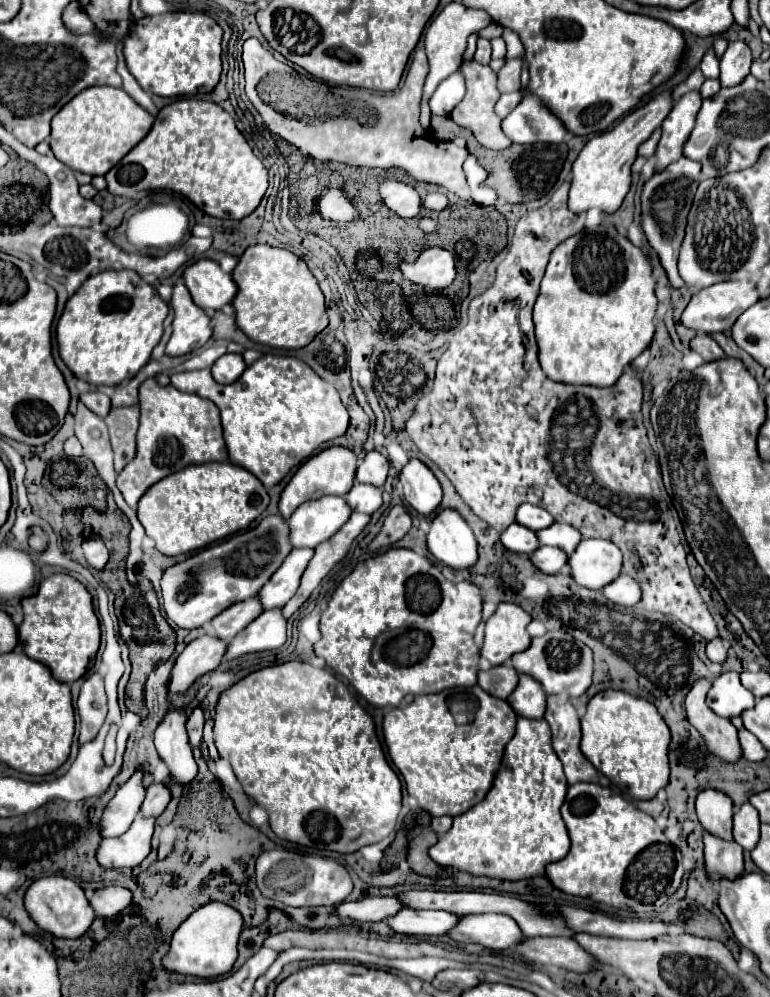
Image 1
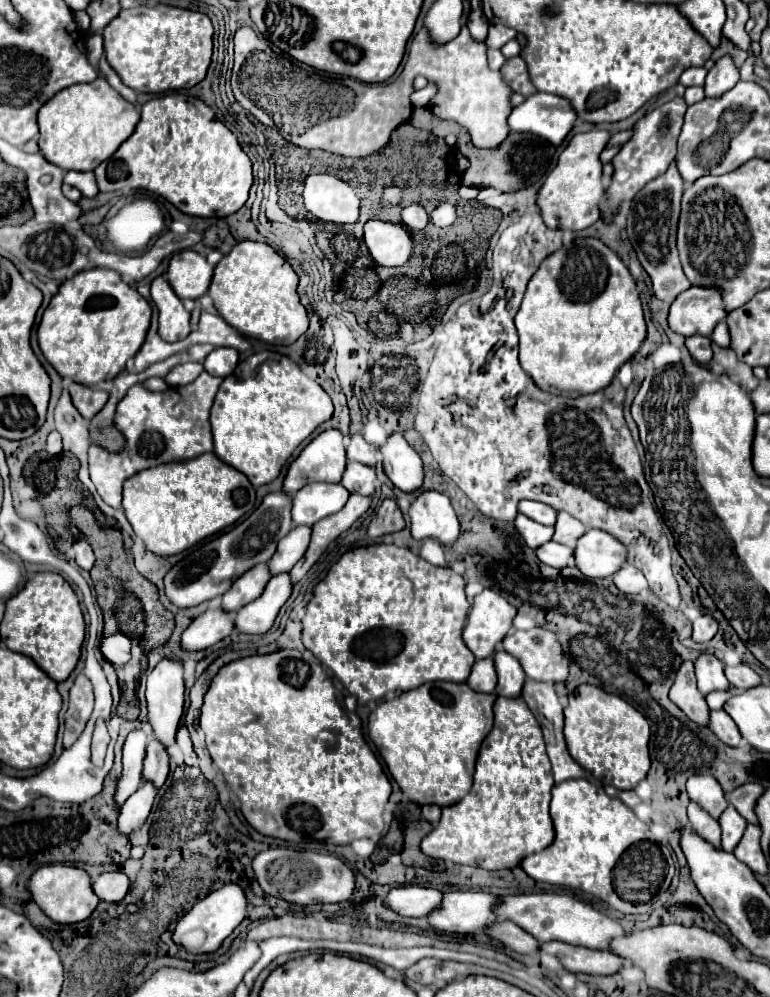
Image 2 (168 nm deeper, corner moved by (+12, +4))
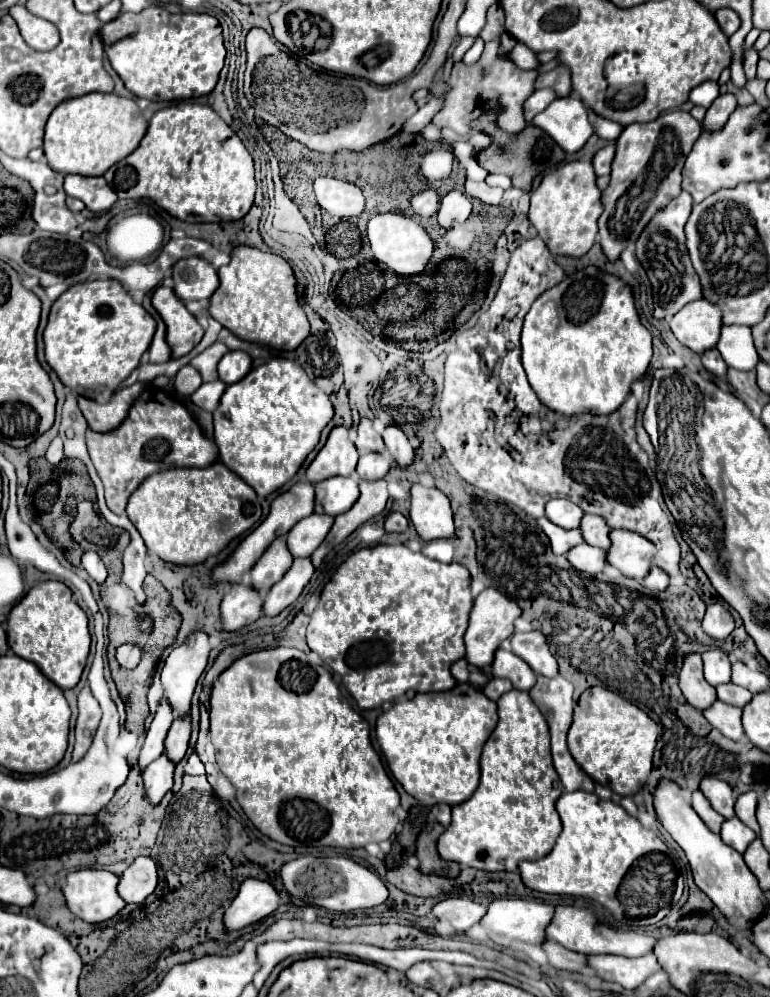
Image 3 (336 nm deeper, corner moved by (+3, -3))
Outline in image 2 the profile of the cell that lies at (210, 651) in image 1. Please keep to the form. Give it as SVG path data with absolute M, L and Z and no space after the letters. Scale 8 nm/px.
M214 606L206 610L202 616L198 616L182 632L182 644L186 650L204 650L228 636L232 630L234 626L230 614L224 612L220 606Z

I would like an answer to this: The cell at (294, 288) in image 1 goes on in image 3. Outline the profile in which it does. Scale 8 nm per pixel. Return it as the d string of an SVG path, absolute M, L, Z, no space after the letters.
M239 245L231 253L231 263L219 269L221 285L211 295L209 313L239 339L263 343L271 349L295 351L309 335L311 325L297 297L297 281L289 263L273 255L273 269L265 269L265 251Z

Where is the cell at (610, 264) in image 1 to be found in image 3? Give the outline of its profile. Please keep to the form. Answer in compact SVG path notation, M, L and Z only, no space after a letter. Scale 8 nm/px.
M595 265L575 271L537 297L525 317L521 345L523 367L539 401L565 415L587 411L597 415L613 413L629 395L631 383L647 371L651 361L651 333L639 319L631 285Z

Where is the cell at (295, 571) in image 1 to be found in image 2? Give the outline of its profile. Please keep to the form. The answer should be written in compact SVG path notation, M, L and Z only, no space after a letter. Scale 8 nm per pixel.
M294 526L286 538L280 540L280 546L276 548L276 554L272 556L272 562L268 562L268 568L272 574L288 572L292 566L304 556L308 542L310 542L312 528L308 526Z

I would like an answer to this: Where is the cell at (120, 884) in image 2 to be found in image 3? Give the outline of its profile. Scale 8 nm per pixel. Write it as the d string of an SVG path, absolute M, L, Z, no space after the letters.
M137 857L119 877L117 893L127 903L141 903L157 885L157 865L151 857Z

